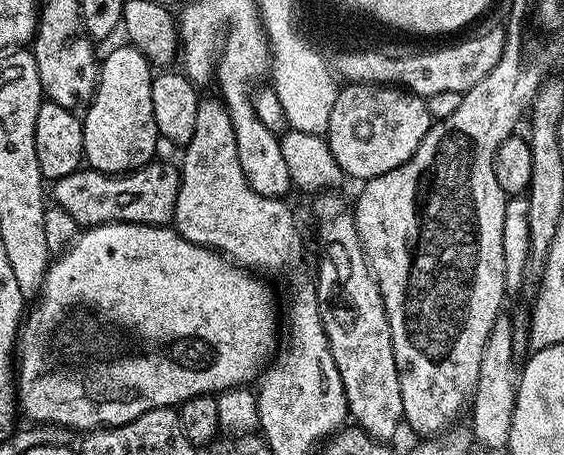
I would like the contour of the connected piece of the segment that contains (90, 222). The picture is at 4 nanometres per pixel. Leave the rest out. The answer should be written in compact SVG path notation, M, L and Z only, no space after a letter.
M154 160L143 168L131 171L130 174L104 174L98 170L82 168L71 172L67 176L56 179L51 186L51 198L57 201L57 206L73 222L78 222L78 227L102 226L112 222L130 222L144 226L169 226L173 221L175 200L179 196L181 172L176 165L169 162Z

